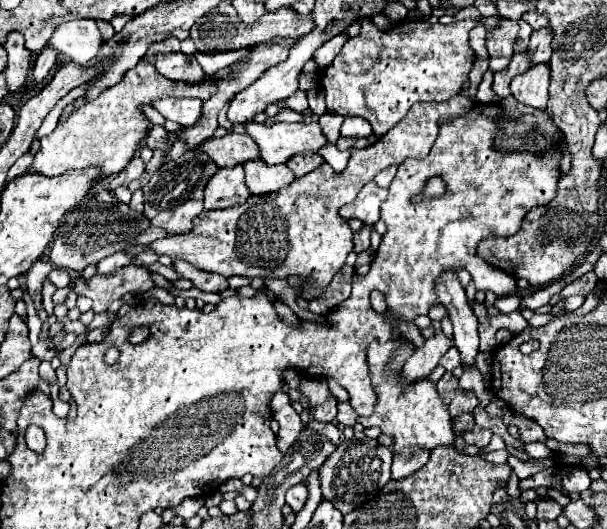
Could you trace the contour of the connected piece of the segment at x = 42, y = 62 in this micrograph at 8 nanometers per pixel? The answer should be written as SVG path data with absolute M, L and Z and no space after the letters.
M44 47L32 65L32 81L40 83L54 65L56 65L56 51L52 47Z

